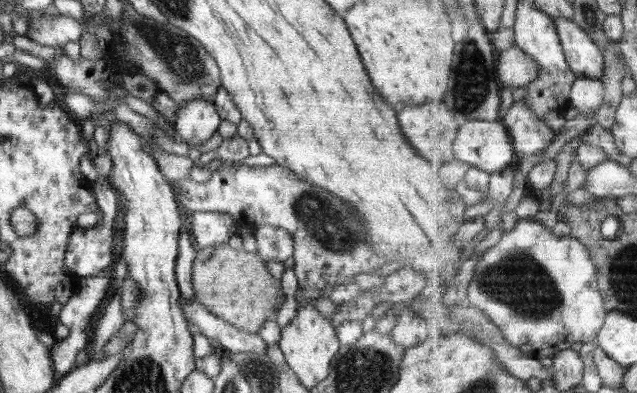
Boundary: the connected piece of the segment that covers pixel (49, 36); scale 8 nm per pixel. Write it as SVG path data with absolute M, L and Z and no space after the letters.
M70 16L40 17L29 21L28 35L33 41L50 47L64 46L68 42L78 43L84 33L80 20Z

